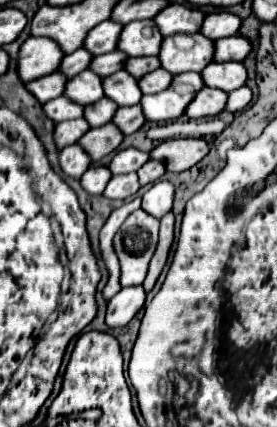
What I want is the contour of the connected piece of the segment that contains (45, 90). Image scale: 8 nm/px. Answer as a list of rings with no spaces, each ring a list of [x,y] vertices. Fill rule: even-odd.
[[[58,72],[54,74],[48,74],[48,76],[42,76],[38,80],[32,80],[26,84],[26,90],[40,102],[44,104],[46,100],[52,100],[52,98],[58,98],[62,94],[62,88],[66,84],[66,78],[64,76],[58,76]]]

